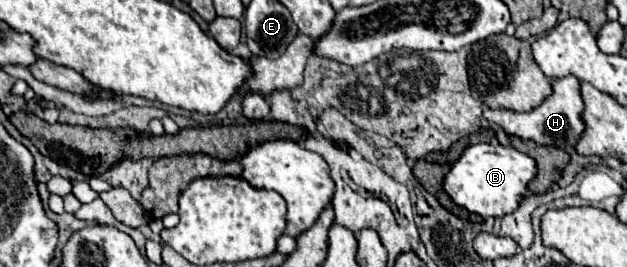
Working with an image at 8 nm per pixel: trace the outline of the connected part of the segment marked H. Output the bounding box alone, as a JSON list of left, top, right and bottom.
[484,75,586,151]

